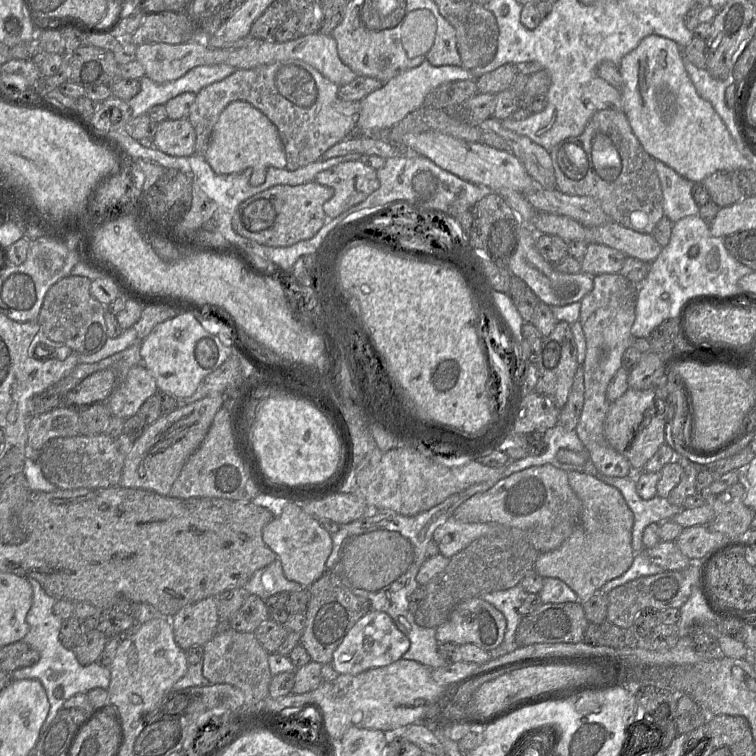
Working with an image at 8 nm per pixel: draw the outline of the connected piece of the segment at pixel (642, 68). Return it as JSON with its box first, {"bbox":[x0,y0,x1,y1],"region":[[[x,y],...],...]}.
{"bbox":[618,35,751,183],"region":[[[650,35],[645,37],[640,43],[637,45],[635,49],[626,54],[618,64],[619,72],[622,76],[623,82],[620,90],[621,100],[622,100],[622,111],[625,113],[629,124],[633,130],[633,133],[639,140],[643,149],[654,159],[659,160],[668,167],[672,168],[682,177],[694,182],[694,183],[702,183],[706,177],[710,174],[719,171],[737,171],[737,170],[745,170],[751,169],[751,162],[746,158],[746,156],[741,152],[738,145],[732,138],[729,130],[727,129],[725,123],[715,111],[711,103],[705,99],[703,99],[697,92],[693,82],[691,81],[684,63],[683,63],[683,49],[674,41],[658,36],[658,35]]]}

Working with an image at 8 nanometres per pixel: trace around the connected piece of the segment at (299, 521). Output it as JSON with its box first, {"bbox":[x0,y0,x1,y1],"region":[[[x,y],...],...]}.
{"bbox":[262,501,332,587],"region":[[[288,501],[281,513],[264,526],[262,538],[280,559],[287,579],[309,587],[324,574],[326,561],[332,551],[331,534],[317,519],[305,513],[298,502]]]}

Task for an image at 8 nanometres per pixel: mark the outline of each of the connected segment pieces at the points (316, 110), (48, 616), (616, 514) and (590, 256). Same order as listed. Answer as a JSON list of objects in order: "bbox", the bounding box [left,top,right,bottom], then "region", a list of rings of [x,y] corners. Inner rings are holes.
[{"bbox":[187,60,361,170],"region":[[[300,60],[237,69],[196,94],[187,116],[195,130],[195,155],[205,155],[220,114],[229,103],[241,100],[259,109],[277,127],[286,154],[287,170],[297,170],[315,162],[329,148],[346,137],[355,135],[361,103],[342,100],[338,95],[339,88],[317,69]]]},{"bbox":[11,579,111,729],"region":[[[27,579],[32,586],[33,597],[31,608],[26,616],[29,631],[22,640],[29,645],[30,649],[39,652],[40,659],[31,666],[14,670],[11,673],[11,678],[13,680],[37,679],[42,683],[50,703],[47,718],[42,726],[42,729],[46,729],[66,700],[78,693],[88,693],[94,688],[108,689],[111,674],[109,667],[102,665],[98,661],[89,665],[81,665],[73,649],[63,646],[59,639],[63,619],[53,611],[56,602],[55,597],[47,594],[35,579]]]},{"bbox":[534,471,635,601],"region":[[[568,471],[568,480],[582,503],[579,522],[560,547],[538,554],[534,570],[542,577],[560,579],[575,592],[578,601],[583,601],[631,566],[635,556],[632,547],[634,515],[618,489],[591,474]]]},{"bbox":[581,244,626,277],"region":[[[588,244],[581,260],[581,272],[592,277],[600,274],[618,273],[626,260],[626,255],[604,244]]]}]

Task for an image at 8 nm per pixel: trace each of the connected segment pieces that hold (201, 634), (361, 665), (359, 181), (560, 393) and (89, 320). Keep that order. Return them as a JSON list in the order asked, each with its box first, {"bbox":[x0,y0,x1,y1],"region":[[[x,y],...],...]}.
[{"bbox":[170,596,219,651],"region":[[[215,596],[182,607],[170,618],[176,643],[185,651],[193,646],[204,646],[216,635],[219,618]]]},{"bbox":[332,610,410,675],"region":[[[372,610],[347,632],[334,651],[332,666],[338,674],[357,675],[369,669],[390,665],[402,658],[410,647],[410,640],[385,612]]]},{"bbox":[314,161,380,218],"region":[[[361,161],[342,162],[318,173],[314,181],[334,190],[333,196],[323,205],[324,213],[328,218],[335,218],[352,206],[361,203],[380,186],[377,171]]]},{"bbox":[535,321,579,409],"region":[[[558,321],[549,335],[542,336],[541,346],[535,359],[537,367],[535,391],[549,399],[558,409],[562,409],[568,400],[574,375],[579,366],[577,347],[570,325],[565,321]]]},{"bbox":[38,275,108,354],"region":[[[78,275],[60,279],[46,293],[38,316],[40,327],[50,340],[62,343],[79,354],[97,352],[108,339],[104,319],[106,306],[91,294],[91,282],[89,278]]]}]

